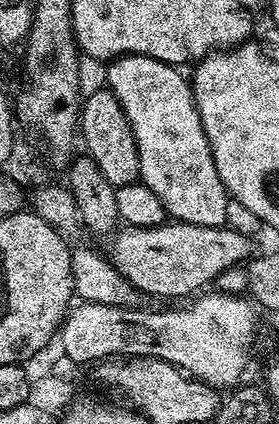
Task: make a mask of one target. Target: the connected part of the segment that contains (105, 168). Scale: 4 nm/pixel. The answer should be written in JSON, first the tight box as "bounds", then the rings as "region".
{"bounds":[81,87,139,186],"region":[[[100,87],[81,101],[81,141],[87,144],[86,156],[92,157],[101,167],[101,175],[113,186],[133,184],[139,181],[139,156],[137,143],[129,125],[129,119],[117,95],[106,87]]]}

